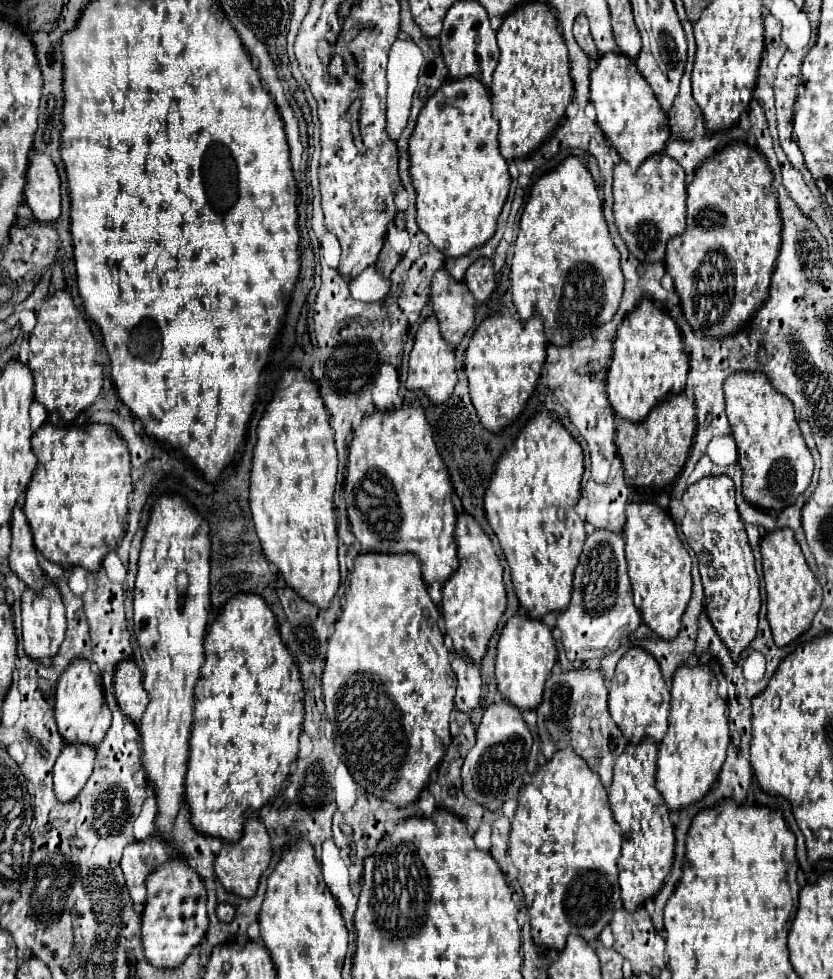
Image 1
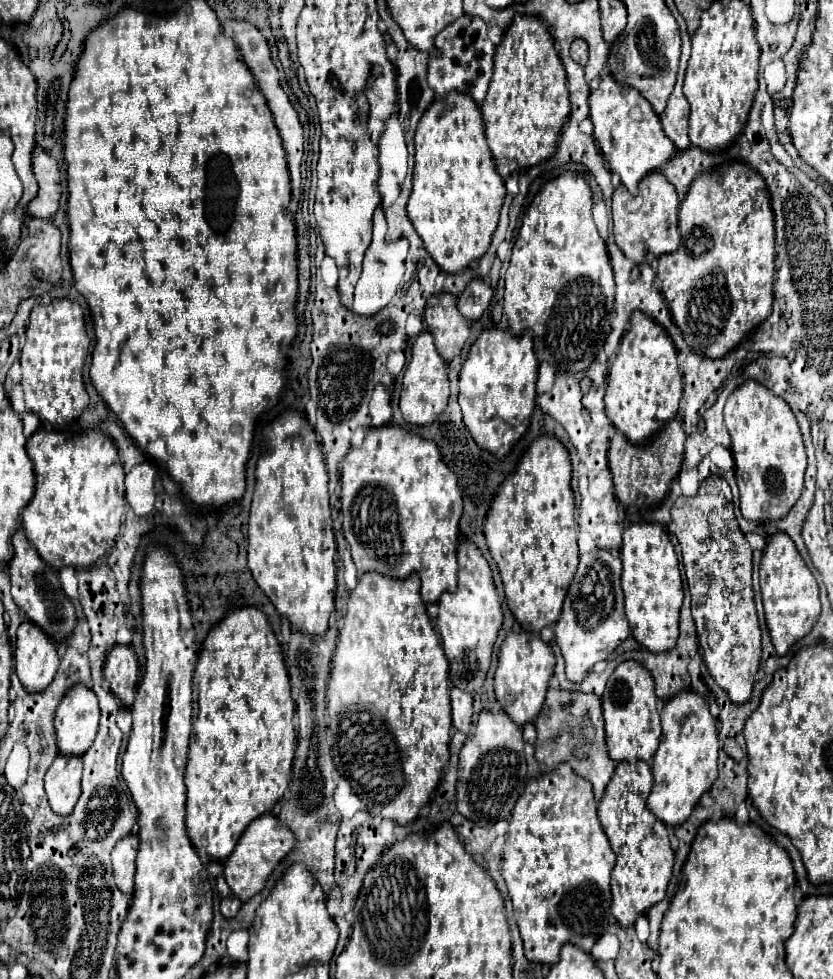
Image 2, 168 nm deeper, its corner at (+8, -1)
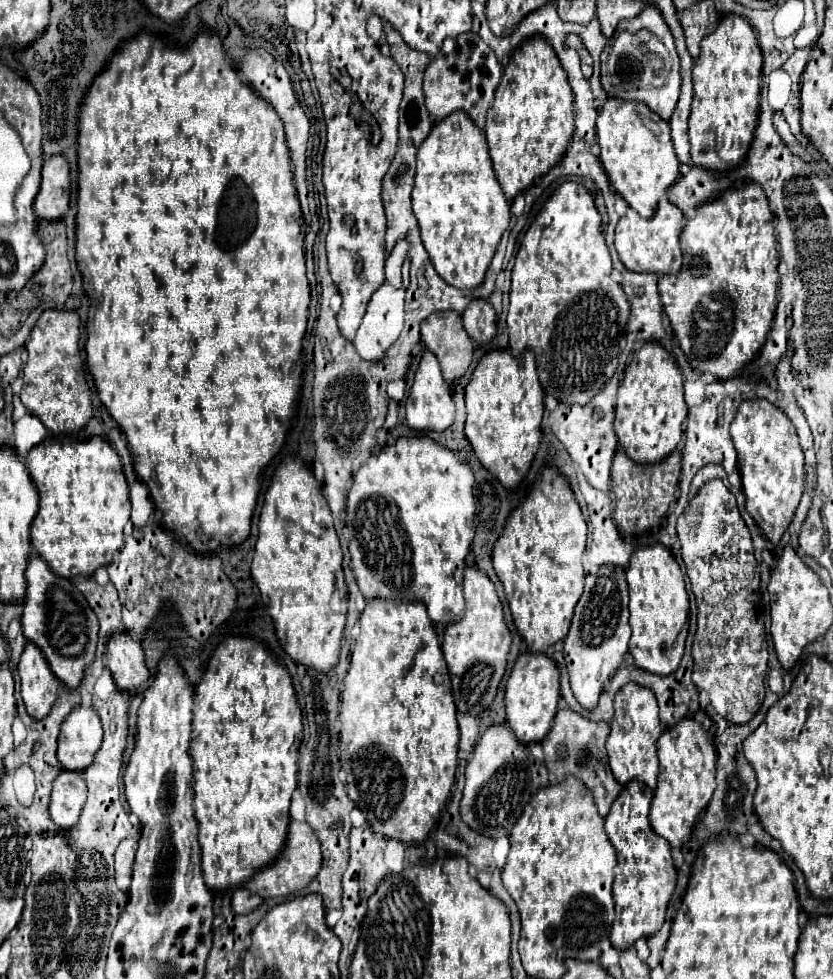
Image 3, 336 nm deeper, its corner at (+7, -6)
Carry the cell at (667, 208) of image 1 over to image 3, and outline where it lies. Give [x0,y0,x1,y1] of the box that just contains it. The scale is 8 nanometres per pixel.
[616,197,686,273]

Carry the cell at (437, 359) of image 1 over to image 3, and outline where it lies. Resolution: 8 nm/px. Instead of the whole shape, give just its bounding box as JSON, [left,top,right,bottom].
[406,351,454,431]

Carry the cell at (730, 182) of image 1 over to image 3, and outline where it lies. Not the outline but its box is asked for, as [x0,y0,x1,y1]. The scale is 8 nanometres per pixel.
[658,181,778,379]

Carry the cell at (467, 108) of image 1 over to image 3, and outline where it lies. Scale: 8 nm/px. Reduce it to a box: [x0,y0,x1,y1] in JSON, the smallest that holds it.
[412,111,510,289]

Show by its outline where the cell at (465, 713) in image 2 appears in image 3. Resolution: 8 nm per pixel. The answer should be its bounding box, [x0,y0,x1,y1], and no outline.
[458,713,478,751]

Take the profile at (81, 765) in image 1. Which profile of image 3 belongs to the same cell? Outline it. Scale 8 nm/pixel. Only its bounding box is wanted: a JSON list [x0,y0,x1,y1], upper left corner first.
[50,769,86,829]

